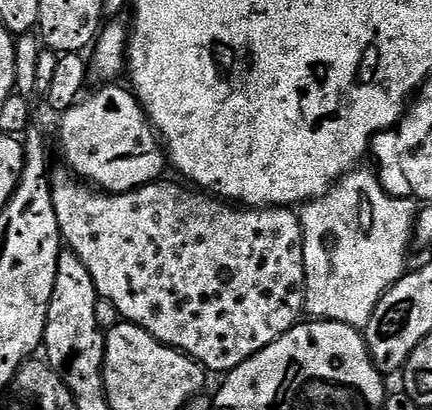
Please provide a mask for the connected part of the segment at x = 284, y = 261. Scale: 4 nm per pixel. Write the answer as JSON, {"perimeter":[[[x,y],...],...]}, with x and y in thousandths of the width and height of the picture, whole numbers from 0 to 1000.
{"perimeter":[[[141,417],[123,422],[118,446],[137,561],[160,612],[204,649],[229,724],[269,746],[285,783],[324,795],[375,839],[431,861],[479,910],[535,907],[701,778],[708,671],[699,532],[678,505],[544,502],[428,446],[391,449],[384,434],[303,468],[257,473],[183,444],[160,417]]]}

